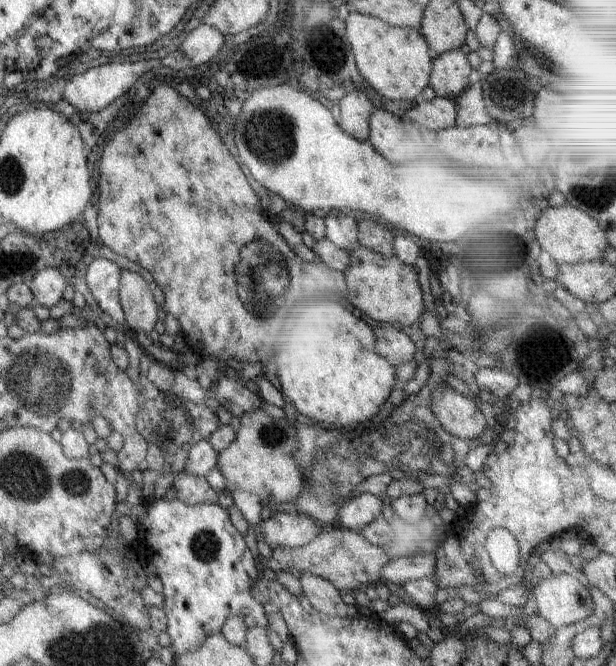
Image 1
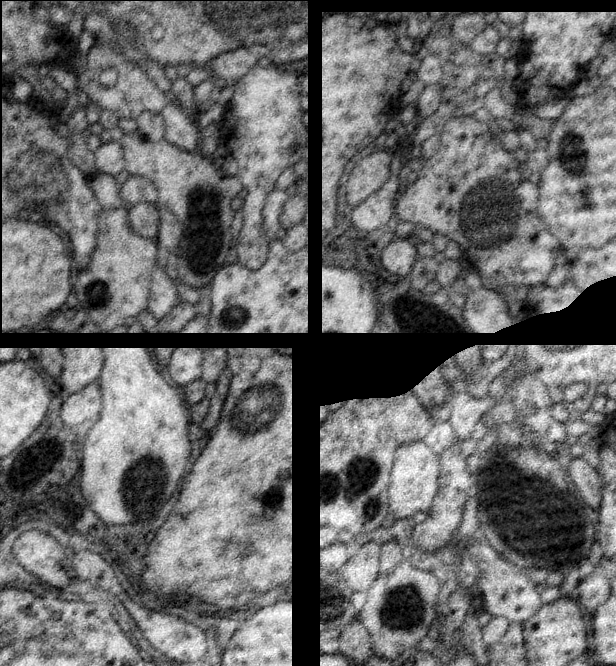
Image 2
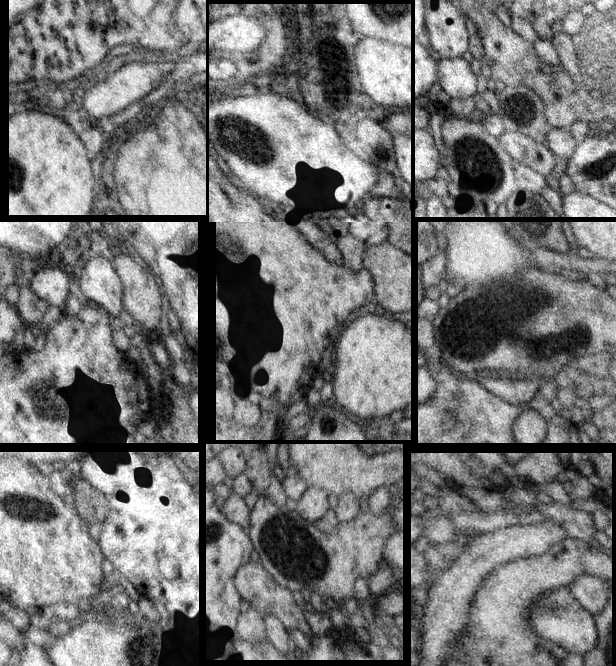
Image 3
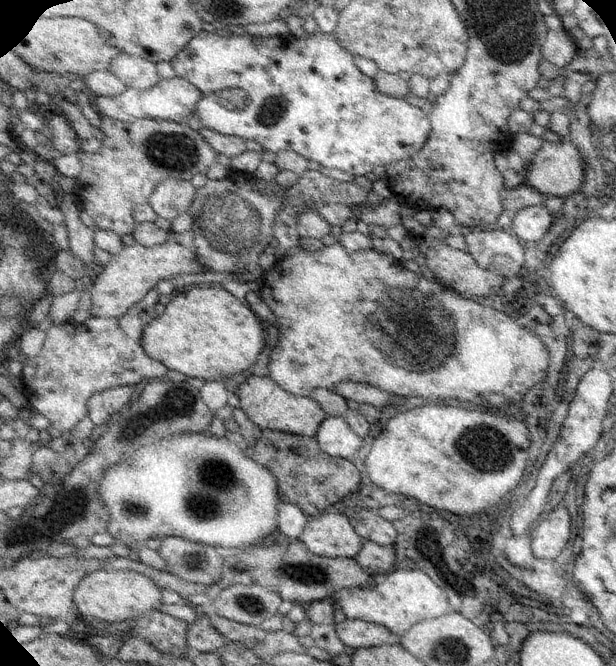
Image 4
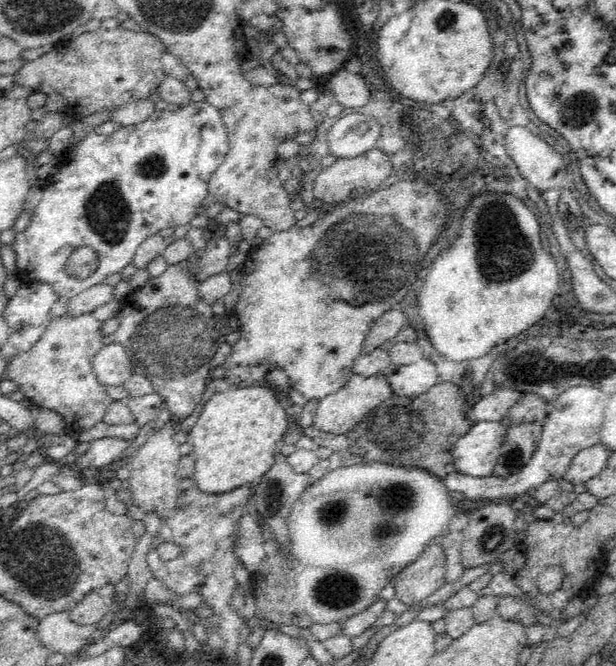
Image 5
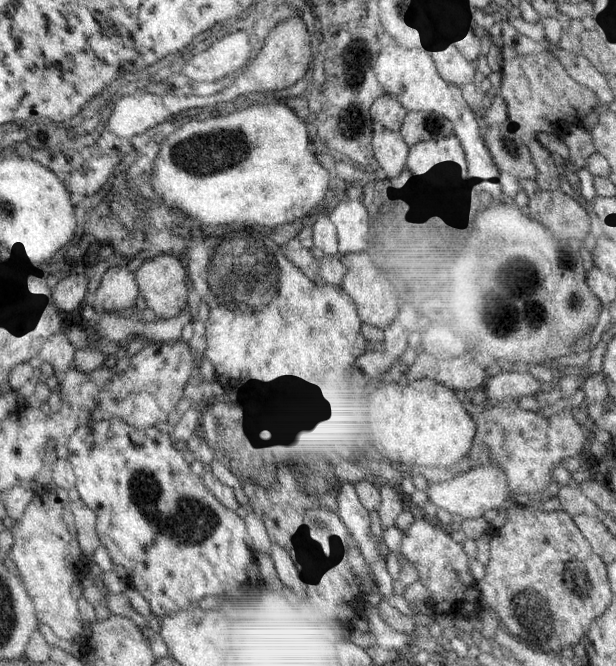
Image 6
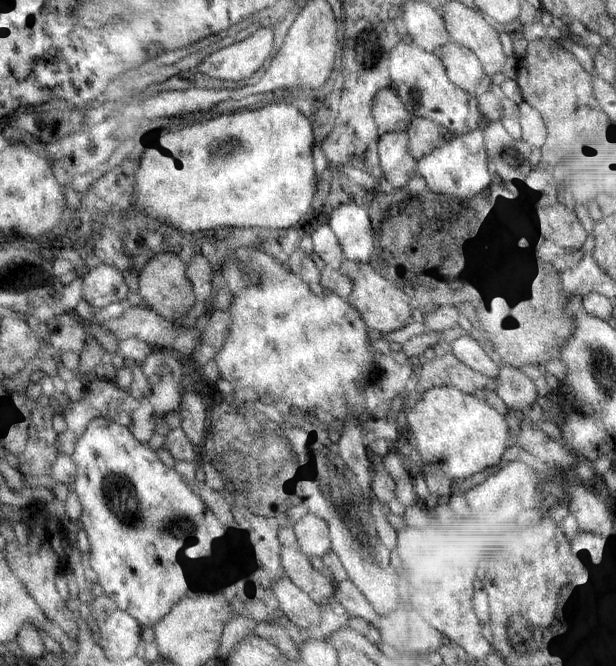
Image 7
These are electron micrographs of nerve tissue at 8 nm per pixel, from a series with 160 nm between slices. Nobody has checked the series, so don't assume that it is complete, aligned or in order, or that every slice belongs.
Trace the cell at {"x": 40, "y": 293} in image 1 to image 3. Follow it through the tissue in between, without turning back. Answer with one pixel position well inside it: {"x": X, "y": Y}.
{"x": 53, "y": 286}

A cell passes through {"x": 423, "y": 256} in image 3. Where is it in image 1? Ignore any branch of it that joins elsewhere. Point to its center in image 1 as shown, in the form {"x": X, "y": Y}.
{"x": 371, "y": 236}

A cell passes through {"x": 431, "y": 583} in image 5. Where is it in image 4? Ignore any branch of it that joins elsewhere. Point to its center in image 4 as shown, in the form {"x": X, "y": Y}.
{"x": 202, "y": 562}

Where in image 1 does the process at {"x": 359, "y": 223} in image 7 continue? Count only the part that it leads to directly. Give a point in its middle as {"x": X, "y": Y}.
{"x": 341, "y": 230}

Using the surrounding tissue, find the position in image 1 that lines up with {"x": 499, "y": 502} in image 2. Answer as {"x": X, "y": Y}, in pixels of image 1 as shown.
{"x": 523, "y": 301}

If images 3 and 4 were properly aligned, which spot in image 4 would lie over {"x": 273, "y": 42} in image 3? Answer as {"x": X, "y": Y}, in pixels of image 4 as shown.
{"x": 520, "y": 558}

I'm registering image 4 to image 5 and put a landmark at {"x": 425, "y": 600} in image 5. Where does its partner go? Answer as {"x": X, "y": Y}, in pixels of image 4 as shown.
{"x": 163, "y": 586}

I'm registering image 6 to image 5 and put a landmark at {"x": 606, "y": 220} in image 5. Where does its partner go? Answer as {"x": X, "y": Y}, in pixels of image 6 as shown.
{"x": 191, "y": 49}

